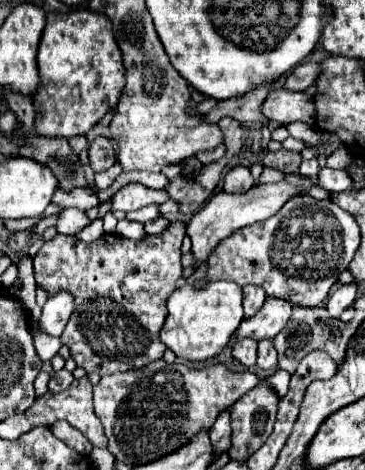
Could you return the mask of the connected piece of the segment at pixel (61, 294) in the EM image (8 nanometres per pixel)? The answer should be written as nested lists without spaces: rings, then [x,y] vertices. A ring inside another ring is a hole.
[[[58,291],[42,307],[40,327],[50,335],[60,337],[66,327],[66,321],[70,319],[72,313],[74,313],[74,295],[66,293],[66,291]]]

